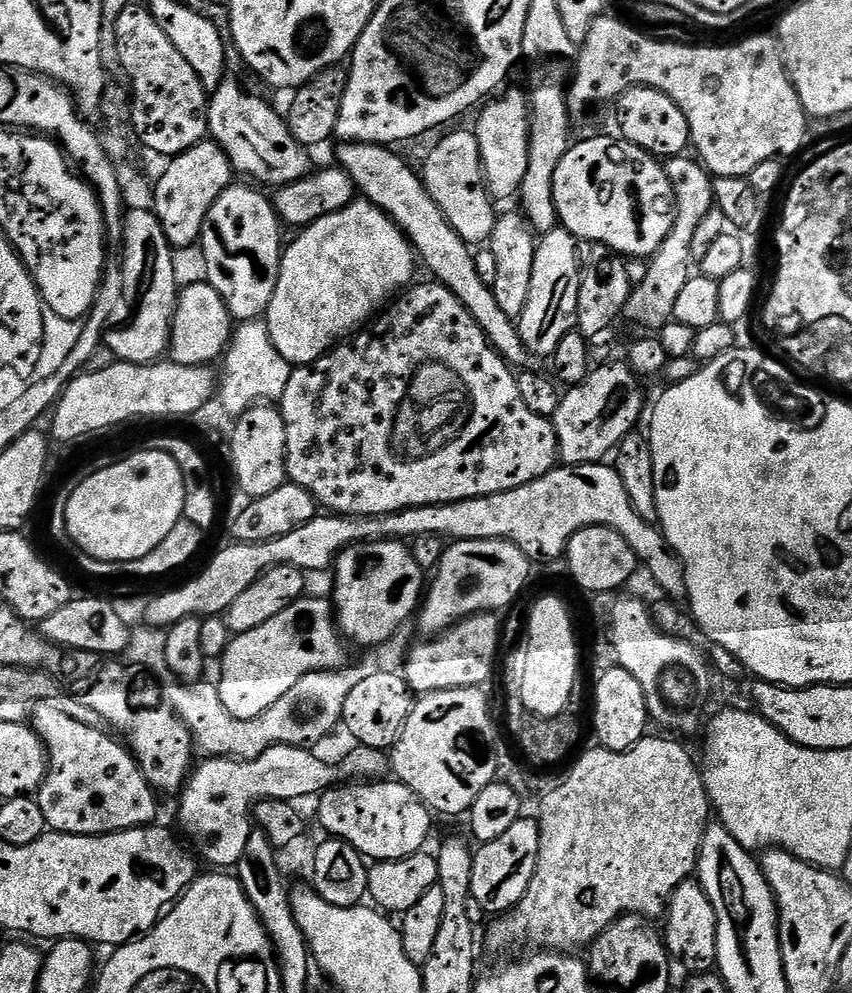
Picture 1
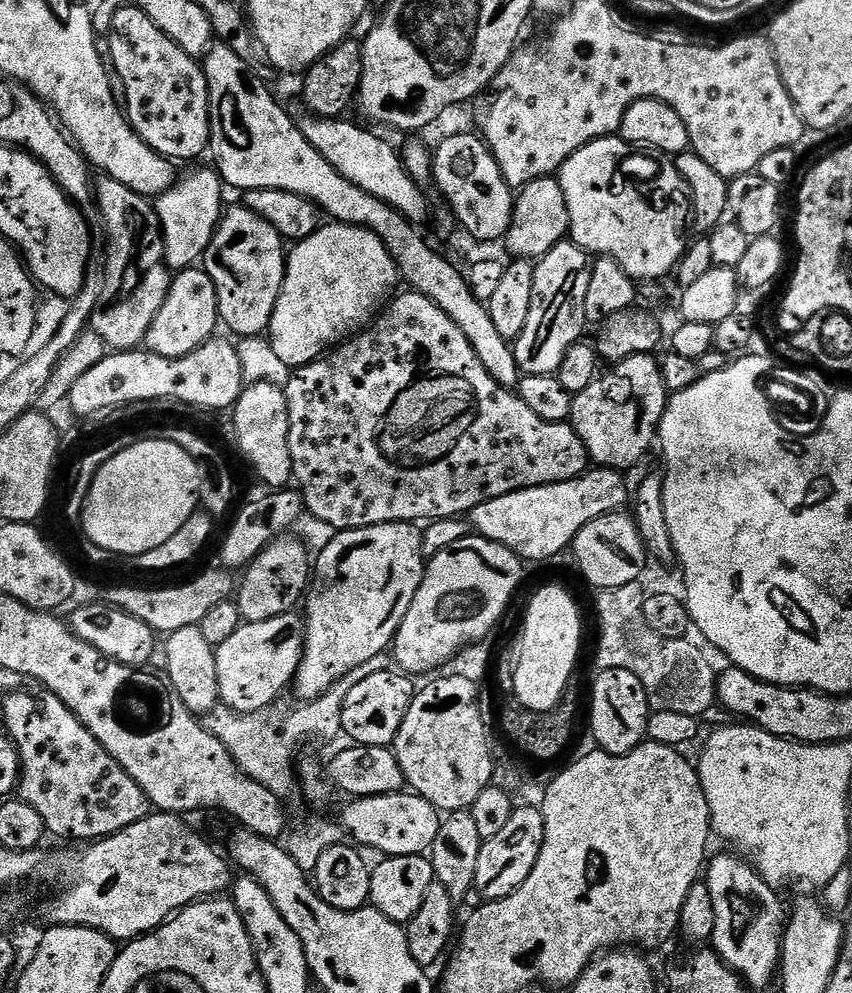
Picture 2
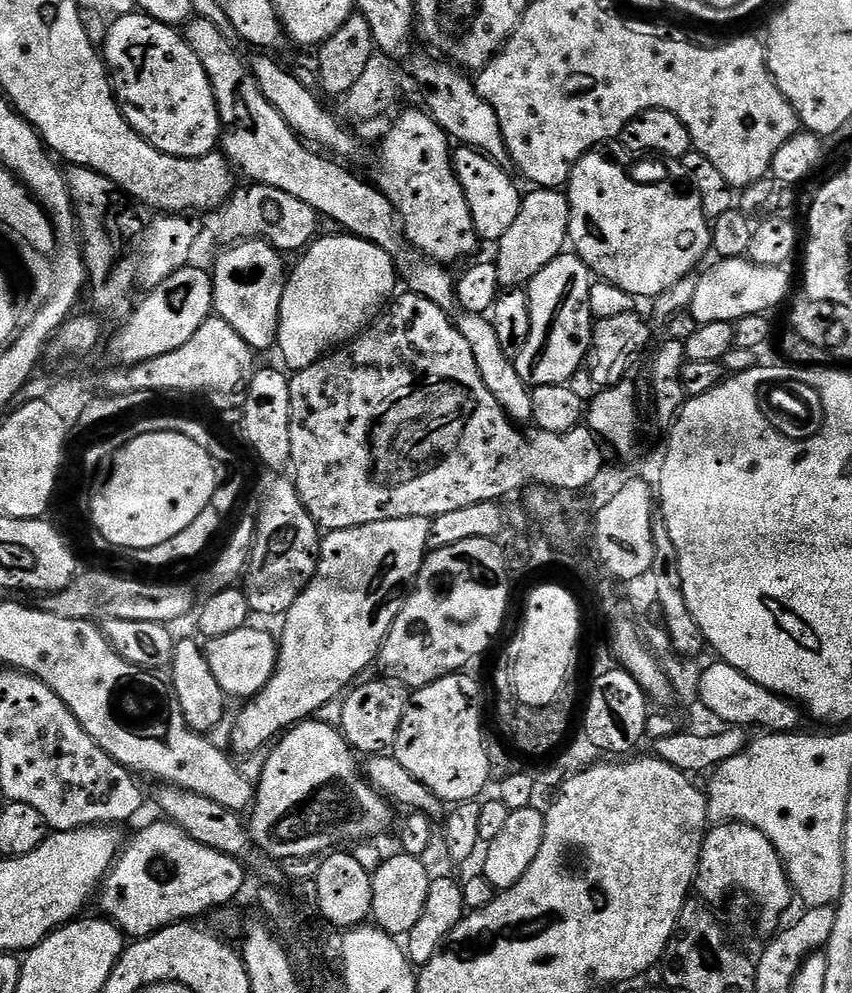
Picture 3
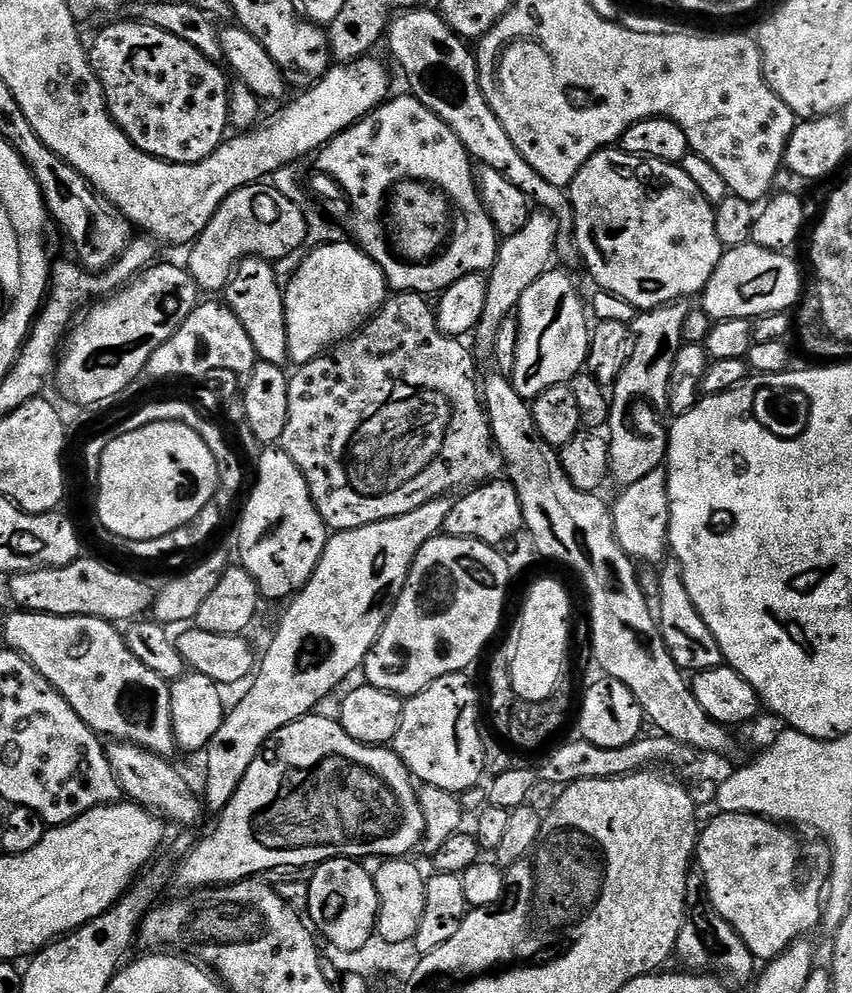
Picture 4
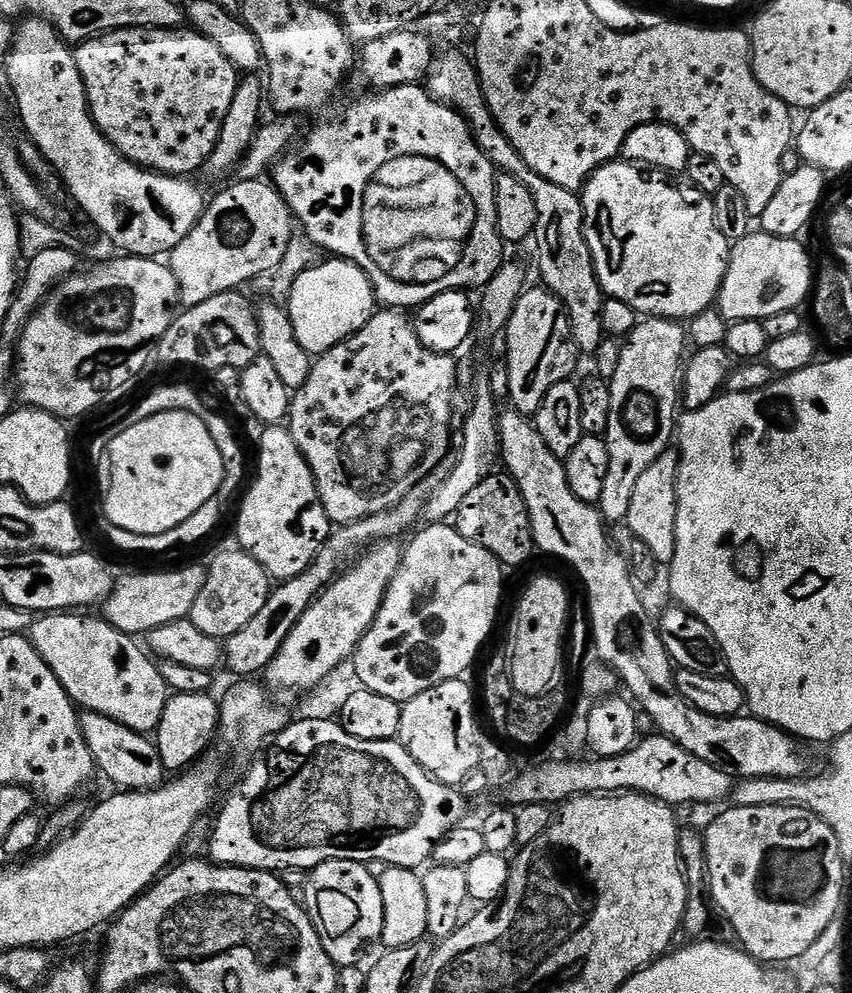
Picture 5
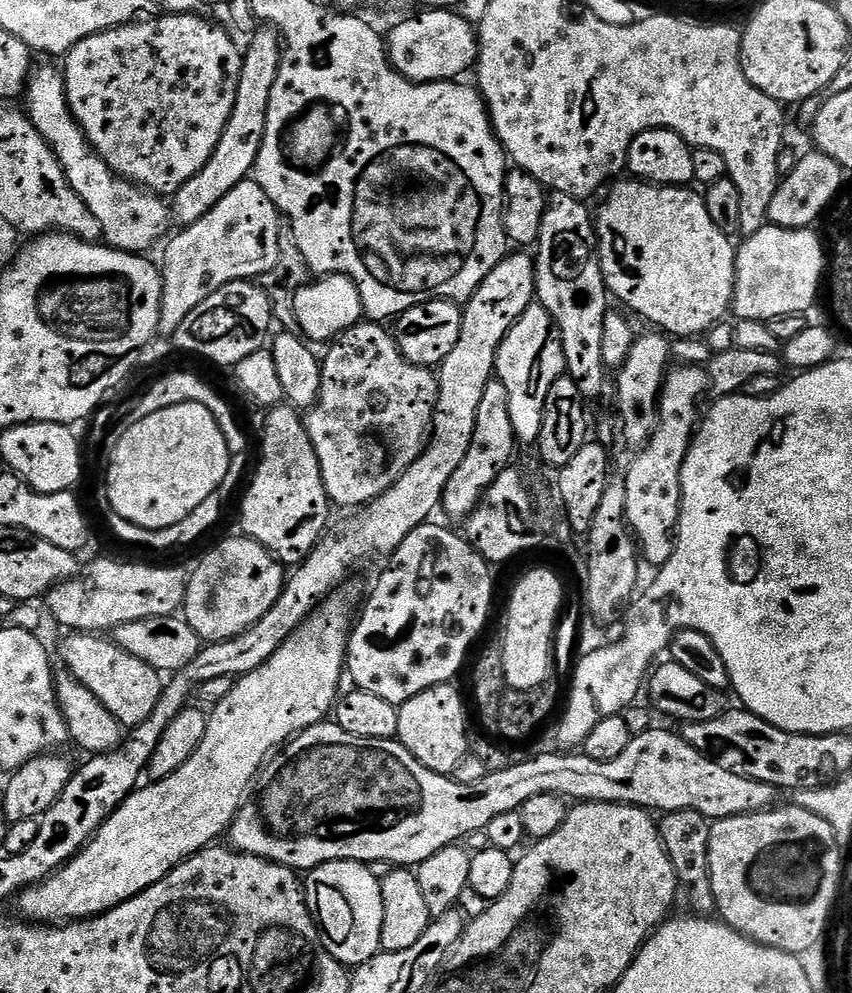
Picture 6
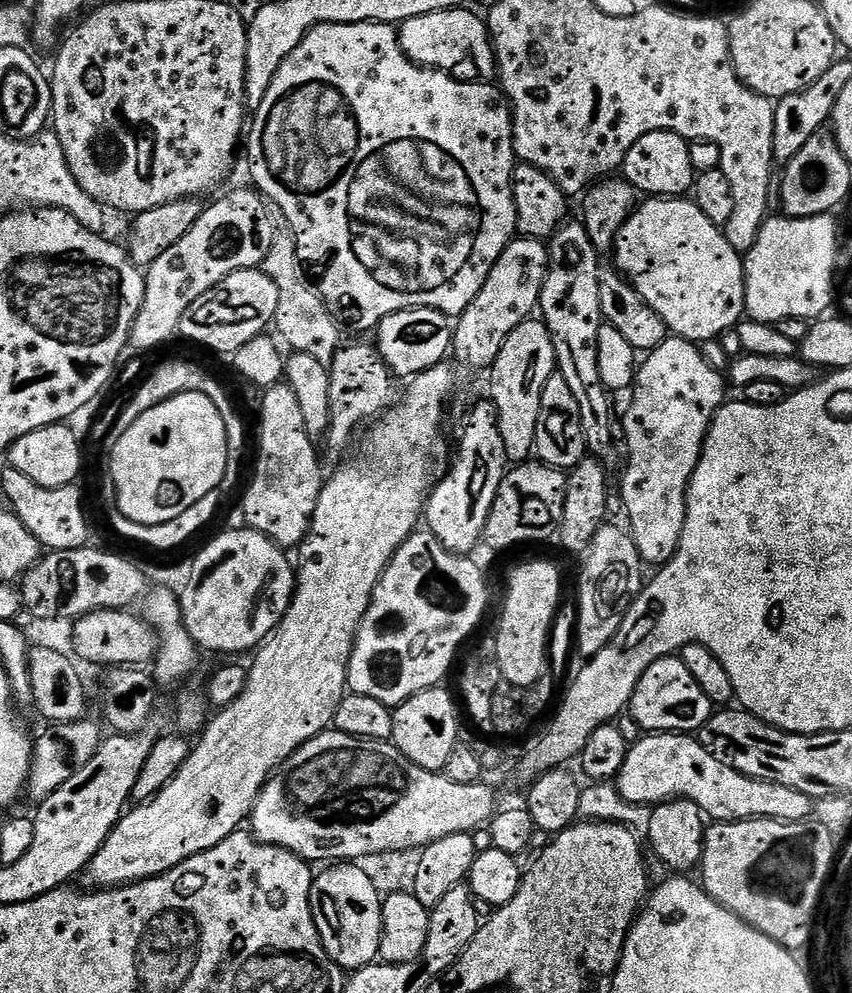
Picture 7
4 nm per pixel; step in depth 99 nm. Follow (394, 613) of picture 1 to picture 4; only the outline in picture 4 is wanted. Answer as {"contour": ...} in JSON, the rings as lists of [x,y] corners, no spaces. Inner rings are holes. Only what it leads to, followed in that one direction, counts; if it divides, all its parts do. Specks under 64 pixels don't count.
{"contour":[[[451,499],[431,500],[426,502],[426,506],[418,506],[418,510],[410,510],[410,514],[329,535],[328,545],[324,547],[322,558],[312,571],[308,585],[291,597],[287,605],[289,608],[285,610],[268,649],[264,656],[262,652],[259,657],[258,667],[247,685],[248,693],[233,708],[231,705],[227,709],[218,734],[214,734],[207,746],[208,773],[204,776],[202,800],[209,813],[219,814],[230,798],[234,798],[242,778],[246,778],[246,770],[250,770],[250,762],[254,762],[256,755],[275,732],[319,709],[322,700],[333,695],[342,678],[355,667],[363,665],[406,586],[406,578],[418,550],[444,532],[446,514],[450,514],[451,509]]]}

